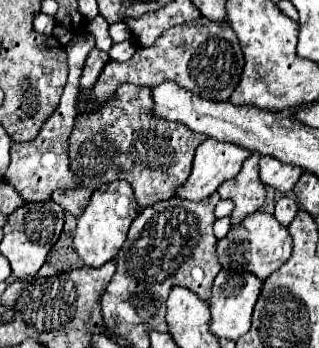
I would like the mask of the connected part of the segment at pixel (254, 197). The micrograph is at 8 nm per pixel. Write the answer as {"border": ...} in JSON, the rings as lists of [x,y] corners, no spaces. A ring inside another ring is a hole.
{"border":[[[252,152],[252,156],[244,162],[240,174],[218,188],[220,198],[234,202],[234,210],[230,214],[230,228],[240,226],[240,222],[248,214],[258,212],[264,204],[266,190],[258,178],[258,158],[260,154]]]}

